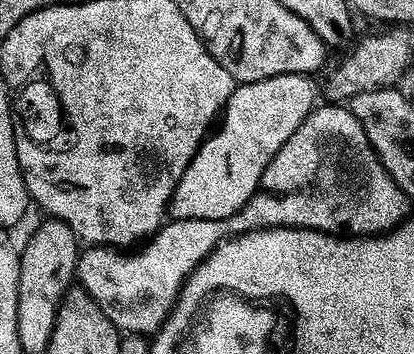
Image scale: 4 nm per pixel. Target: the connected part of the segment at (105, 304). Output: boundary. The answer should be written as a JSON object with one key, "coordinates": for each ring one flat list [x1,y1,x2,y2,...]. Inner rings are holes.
{"coordinates":[[242,210,242,218,234,214,224,224,216,224,212,219,170,220,145,239,141,248,129,252,119,252,113,246,87,245,78,255,76,278,81,289,90,293,95,304,119,331,150,336,169,316,186,277,218,247,219,242,231,234,261,230,264,226,274,226,274,210,266,210,266,214,246,214]]}

